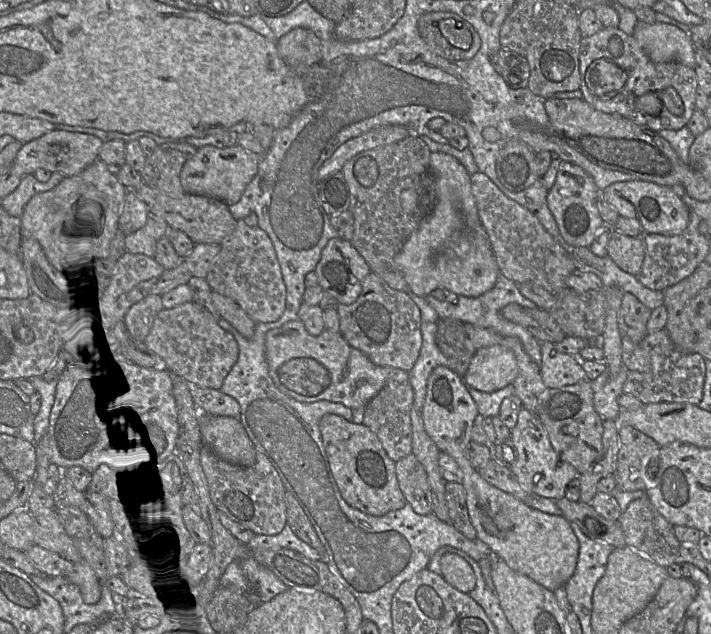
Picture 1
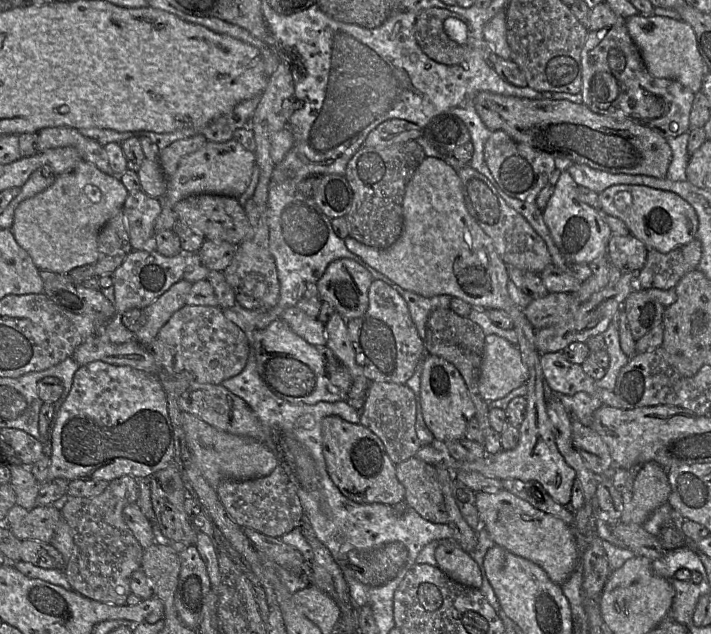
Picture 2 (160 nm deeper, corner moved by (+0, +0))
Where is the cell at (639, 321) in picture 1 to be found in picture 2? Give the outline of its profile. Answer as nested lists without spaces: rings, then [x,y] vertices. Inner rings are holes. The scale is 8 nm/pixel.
[[[643,289],[632,291],[624,302],[624,311],[633,338],[639,340],[651,329],[663,324],[665,308],[649,291]]]

